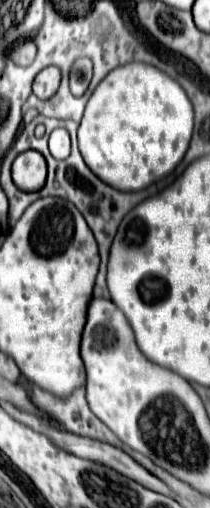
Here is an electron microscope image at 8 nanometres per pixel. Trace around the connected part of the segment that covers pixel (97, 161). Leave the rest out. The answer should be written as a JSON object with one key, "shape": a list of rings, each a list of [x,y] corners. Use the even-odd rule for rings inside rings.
{"shape":[[[130,62],[114,68],[92,92],[78,128],[78,146],[84,162],[100,180],[112,188],[136,192],[180,164],[192,126],[194,112],[184,88],[150,64]]]}

